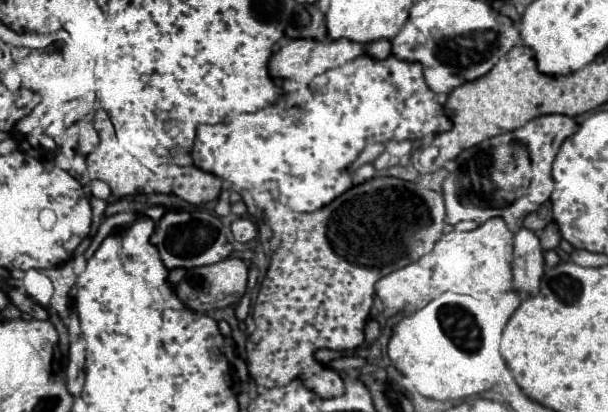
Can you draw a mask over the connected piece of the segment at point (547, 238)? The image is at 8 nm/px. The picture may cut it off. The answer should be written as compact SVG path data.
M549 223L549 225L543 229L543 233L541 233L541 247L543 247L543 251L555 249L561 239L563 239L563 237L561 237L559 227L557 227L555 223Z

